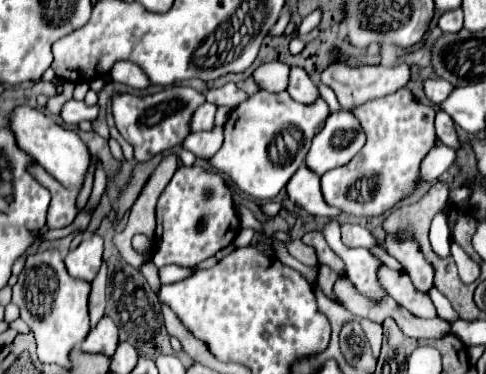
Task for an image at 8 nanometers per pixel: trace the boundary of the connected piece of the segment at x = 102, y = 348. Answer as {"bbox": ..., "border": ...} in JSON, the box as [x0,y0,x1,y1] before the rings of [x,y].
{"bbox":[81,316,119,358],"border":[[[103,316],[103,320],[89,332],[87,340],[81,344],[81,350],[89,354],[105,354],[113,358],[117,346],[119,346],[117,324],[111,318]]]}

